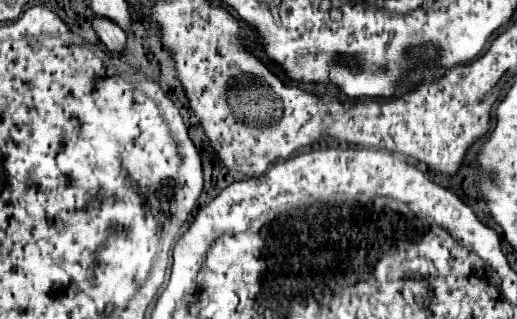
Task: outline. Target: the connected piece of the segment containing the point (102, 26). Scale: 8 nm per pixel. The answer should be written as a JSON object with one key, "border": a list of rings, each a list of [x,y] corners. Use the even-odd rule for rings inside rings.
{"border":[[[94,16],[92,18],[92,28],[96,30],[98,38],[104,42],[104,46],[110,52],[122,52],[124,44],[126,44],[126,32],[112,20],[102,18],[102,16]]]}

